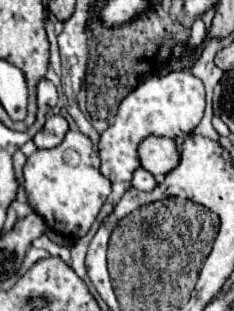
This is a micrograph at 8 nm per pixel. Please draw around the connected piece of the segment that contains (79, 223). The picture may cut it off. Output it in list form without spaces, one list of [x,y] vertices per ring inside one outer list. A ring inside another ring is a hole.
[[[67,131],[65,141],[55,149],[39,149],[25,163],[25,191],[29,205],[39,213],[45,223],[71,239],[87,235],[95,223],[103,203],[111,193],[111,183],[99,173],[99,159],[95,155],[93,143],[81,131]],[[73,149],[79,155],[79,163],[71,165],[65,161],[65,153]]]

